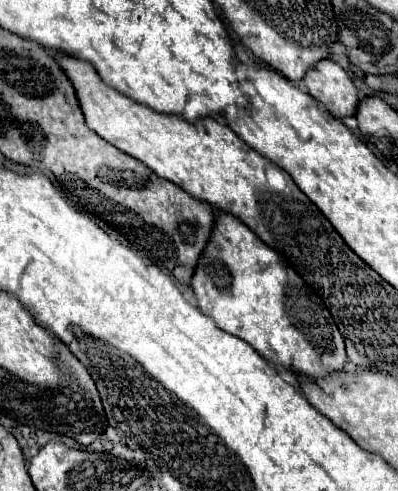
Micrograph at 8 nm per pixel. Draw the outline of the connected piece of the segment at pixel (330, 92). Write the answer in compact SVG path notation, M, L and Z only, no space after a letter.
M319 60L303 78L307 92L335 118L353 116L357 108L357 88L347 72L333 60Z

